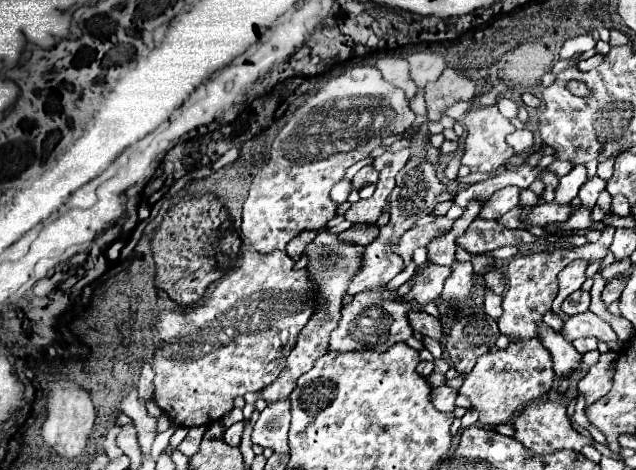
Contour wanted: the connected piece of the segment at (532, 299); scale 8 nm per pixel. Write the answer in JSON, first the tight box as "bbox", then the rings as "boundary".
{"bbox":[497,226,615,340],"boundary":[[[615,226],[603,228],[601,237],[595,244],[585,246],[573,246],[573,248],[555,248],[547,252],[535,252],[525,256],[515,256],[507,266],[507,294],[503,296],[503,314],[497,320],[499,332],[507,336],[509,340],[529,340],[537,334],[539,322],[545,312],[551,310],[551,304],[557,296],[557,274],[573,260],[585,260],[587,264],[593,264],[597,260],[603,260],[609,252],[609,246],[613,241]]]}

